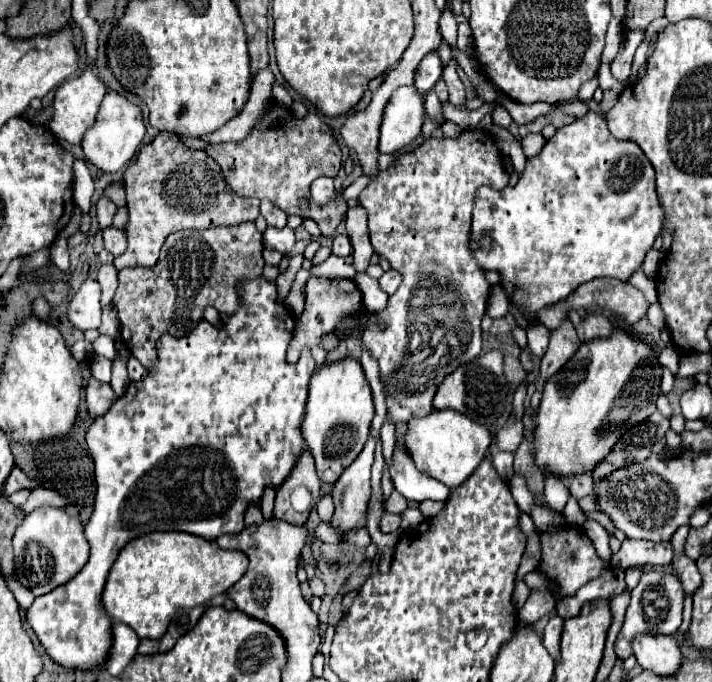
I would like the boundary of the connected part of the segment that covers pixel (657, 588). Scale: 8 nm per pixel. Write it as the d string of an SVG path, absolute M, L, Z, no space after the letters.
M646 570L646 574L640 578L638 586L632 590L632 600L626 610L626 620L624 620L624 626L616 640L618 658L628 658L632 654L632 642L638 634L674 636L682 622L682 602L684 602L684 590L674 574Z

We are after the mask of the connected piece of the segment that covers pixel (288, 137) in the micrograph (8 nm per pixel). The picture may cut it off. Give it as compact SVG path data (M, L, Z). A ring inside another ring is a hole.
M272 104L254 130L238 144L214 144L206 150L222 168L222 174L230 188L244 198L270 200L286 214L298 214L302 218L314 218L322 236L332 236L344 218L346 202L330 202L326 206L310 204L308 212L298 208L300 198L310 198L308 188L318 176L336 176L342 166L342 152L336 144L330 126L316 114L308 114L304 120L296 120L290 110L280 104Z

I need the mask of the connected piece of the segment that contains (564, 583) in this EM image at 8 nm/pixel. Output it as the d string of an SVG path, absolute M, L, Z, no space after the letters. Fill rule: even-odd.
M566 526L558 532L546 532L540 534L540 560L536 566L536 572L546 576L550 582L558 586L560 598L574 596L584 584L588 584L594 578L600 578L608 570L606 562L598 556L592 540L586 536L582 528Z

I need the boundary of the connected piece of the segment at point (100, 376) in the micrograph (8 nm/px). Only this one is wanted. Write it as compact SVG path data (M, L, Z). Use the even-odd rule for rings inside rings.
M96 358L92 364L92 376L100 382L110 382L110 370L112 370L112 360L108 358Z

